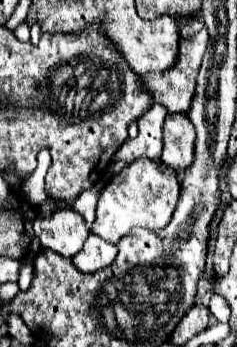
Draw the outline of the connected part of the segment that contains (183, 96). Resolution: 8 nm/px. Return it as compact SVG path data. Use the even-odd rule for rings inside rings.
M204 28L198 34L194 34L192 38L180 38L178 60L176 60L176 64L168 72L154 72L154 74L138 76L142 88L148 90L152 94L154 102L162 104L168 110L168 114L188 114L190 102L192 102L192 96L194 96L198 68L200 68L206 44L208 44L208 32L204 32Z

